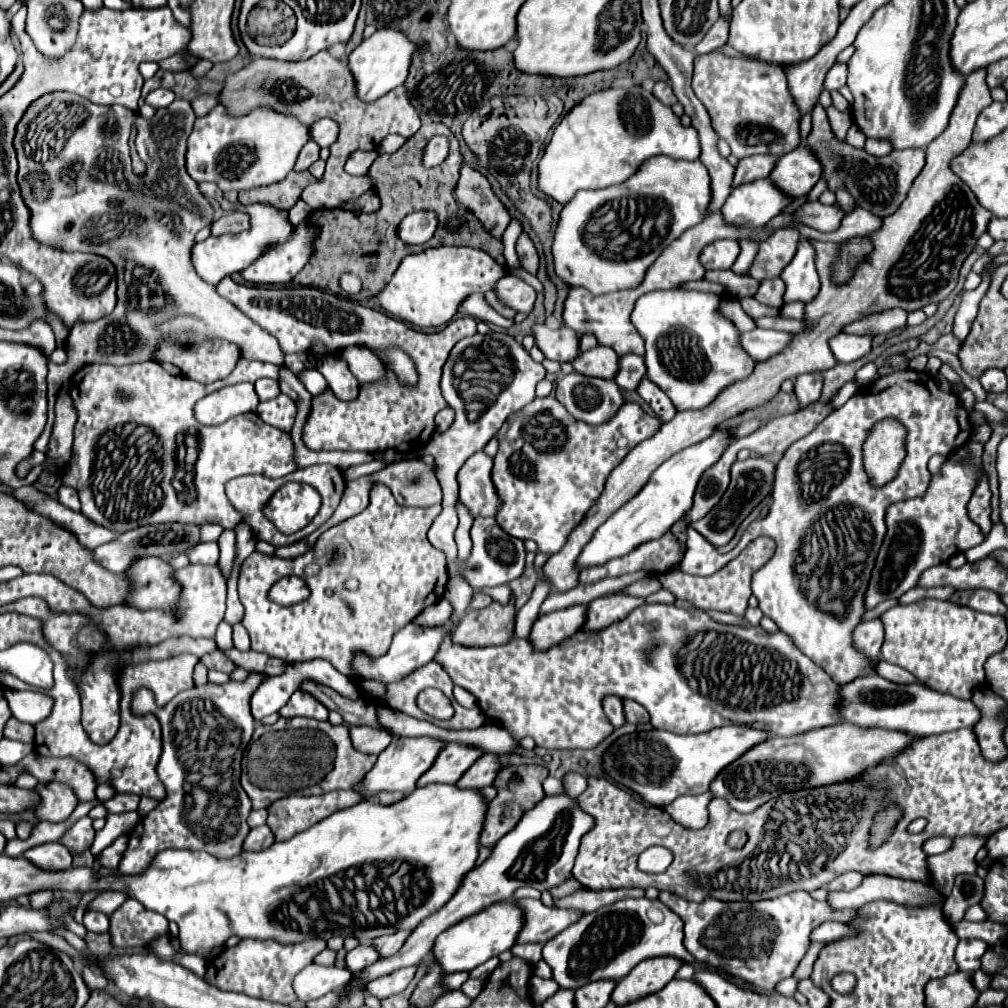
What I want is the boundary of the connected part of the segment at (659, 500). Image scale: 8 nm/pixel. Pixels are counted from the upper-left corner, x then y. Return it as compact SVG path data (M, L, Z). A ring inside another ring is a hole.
M716 430L716 434L696 446L690 446L688 450L682 450L680 454L674 454L668 462L664 462L648 480L648 484L630 500L626 502L618 512L614 512L594 534L594 538L584 546L580 552L580 558L576 560L576 570L582 572L592 566L602 566L610 562L612 558L626 556L634 548L638 548L644 542L662 538L670 528L692 508L692 496L696 490L696 484L706 468L710 468L724 452L724 448L732 442L728 430Z

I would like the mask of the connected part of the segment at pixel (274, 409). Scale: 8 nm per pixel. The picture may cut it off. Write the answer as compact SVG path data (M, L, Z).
M281 393L272 400L260 402L256 413L266 424L270 424L282 432L290 432L294 426L297 407L290 396Z

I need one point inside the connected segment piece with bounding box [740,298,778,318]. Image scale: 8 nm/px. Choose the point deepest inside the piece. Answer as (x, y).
(749, 305)

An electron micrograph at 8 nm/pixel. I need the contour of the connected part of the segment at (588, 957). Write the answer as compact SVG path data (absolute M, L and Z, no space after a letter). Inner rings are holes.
M626 898L618 900L610 906L604 906L596 912L584 914L580 922L562 930L556 938L544 944L542 958L554 972L554 980L560 988L576 990L594 980L622 980L630 974L630 970L654 956L678 956L686 962L692 962L690 952L684 948L682 938L682 920L670 908L666 908L660 900L644 898ZM650 910L660 910L660 922L650 918Z

